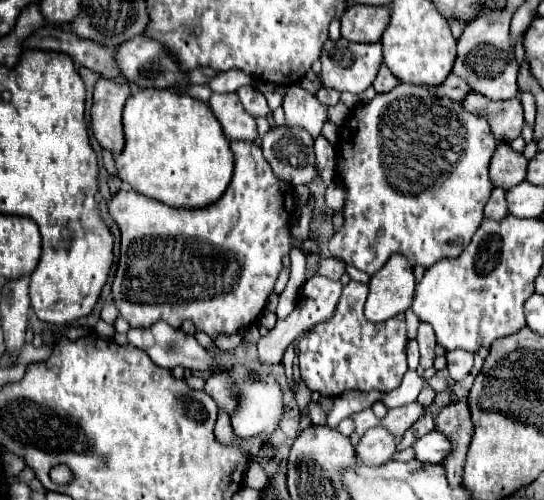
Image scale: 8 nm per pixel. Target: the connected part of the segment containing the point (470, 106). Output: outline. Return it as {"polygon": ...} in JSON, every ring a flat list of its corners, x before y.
{"polygon":[[469,94,463,102,463,108,469,112,477,112,487,118,497,142,513,142,523,128,523,106,519,98,509,98,501,102,493,102,483,94]]}

